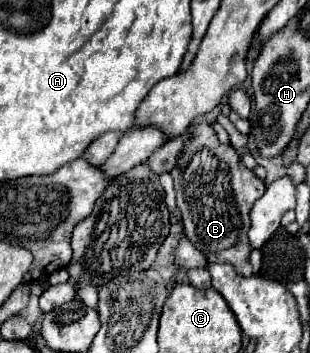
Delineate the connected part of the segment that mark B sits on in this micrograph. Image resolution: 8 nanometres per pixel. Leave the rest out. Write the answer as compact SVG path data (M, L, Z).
M198 122L194 142L182 150L178 164L172 168L176 204L182 214L186 238L208 258L208 262L228 262L240 276L250 276L250 252L254 250L248 240L252 204L264 194L266 184L248 170L240 154L232 146L218 142L210 124Z

